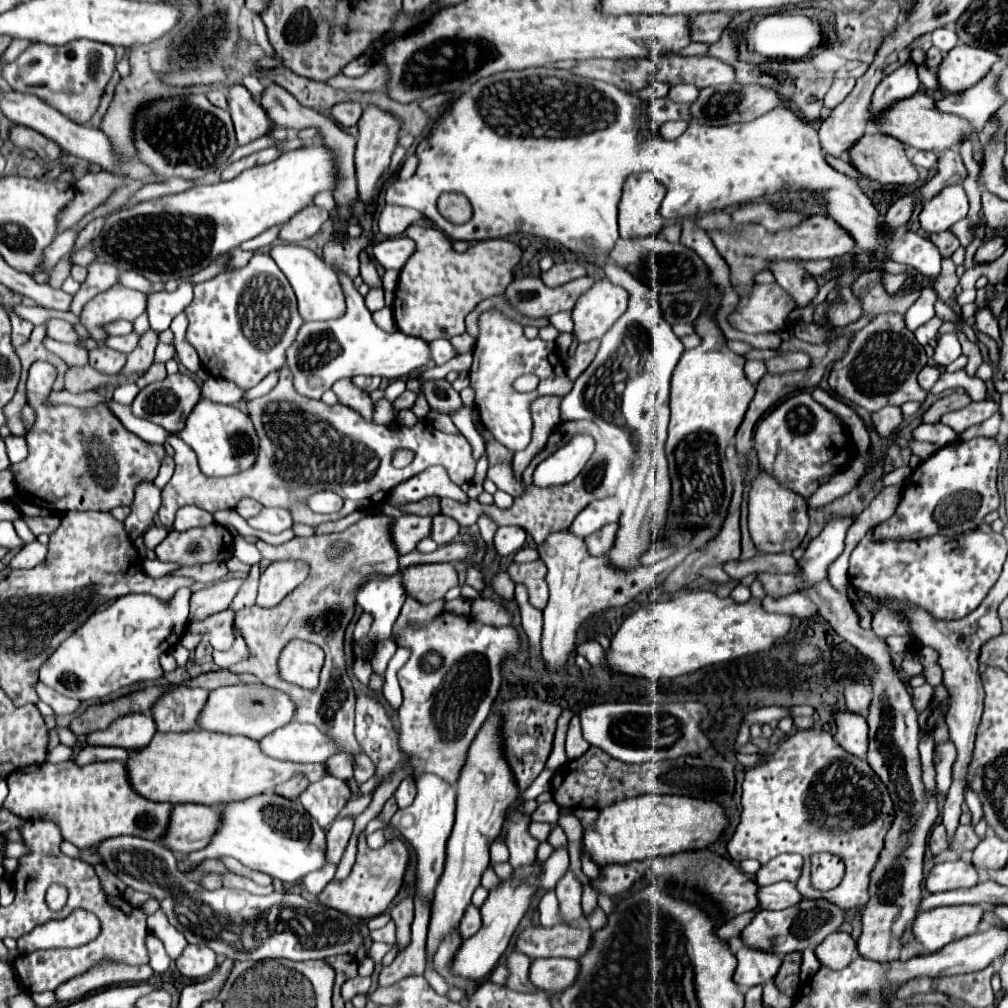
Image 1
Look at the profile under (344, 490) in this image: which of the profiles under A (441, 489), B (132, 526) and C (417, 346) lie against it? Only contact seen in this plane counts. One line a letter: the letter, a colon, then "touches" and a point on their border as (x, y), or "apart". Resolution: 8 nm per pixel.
A: touches (420, 472)
B: touches (160, 503)
C: touches (295, 387)

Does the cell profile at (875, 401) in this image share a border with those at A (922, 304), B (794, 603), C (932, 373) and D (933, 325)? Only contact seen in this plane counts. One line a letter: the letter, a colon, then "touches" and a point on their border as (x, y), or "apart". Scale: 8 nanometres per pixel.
A: touches (905, 325)
B: apart
C: touches (917, 381)
D: touches (917, 339)

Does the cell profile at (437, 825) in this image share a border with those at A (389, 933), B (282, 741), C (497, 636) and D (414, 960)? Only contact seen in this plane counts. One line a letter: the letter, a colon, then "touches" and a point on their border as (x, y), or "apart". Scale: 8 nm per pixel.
A: apart
B: apart
C: touches (438, 777)
D: touches (423, 901)

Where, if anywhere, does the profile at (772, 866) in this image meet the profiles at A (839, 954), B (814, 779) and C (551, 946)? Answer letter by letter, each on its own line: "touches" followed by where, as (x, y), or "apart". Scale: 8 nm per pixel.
A: apart
B: touches (789, 853)
C: apart

